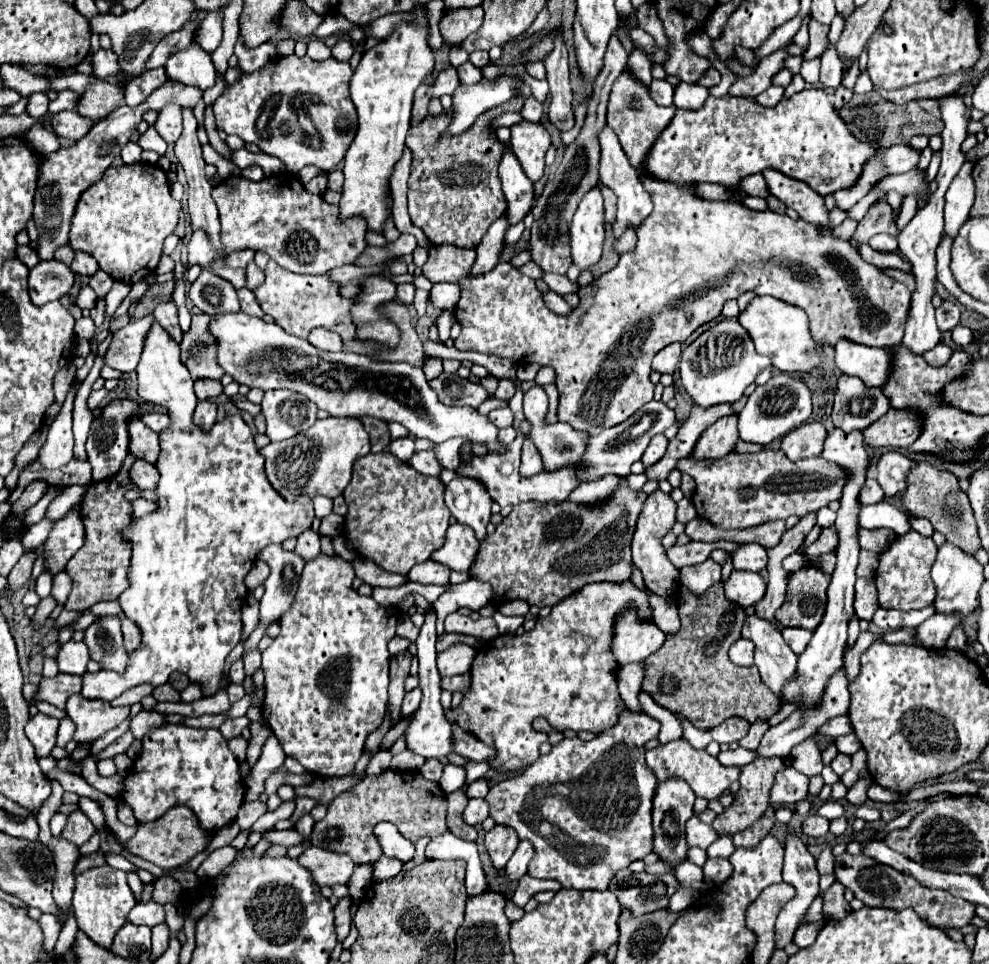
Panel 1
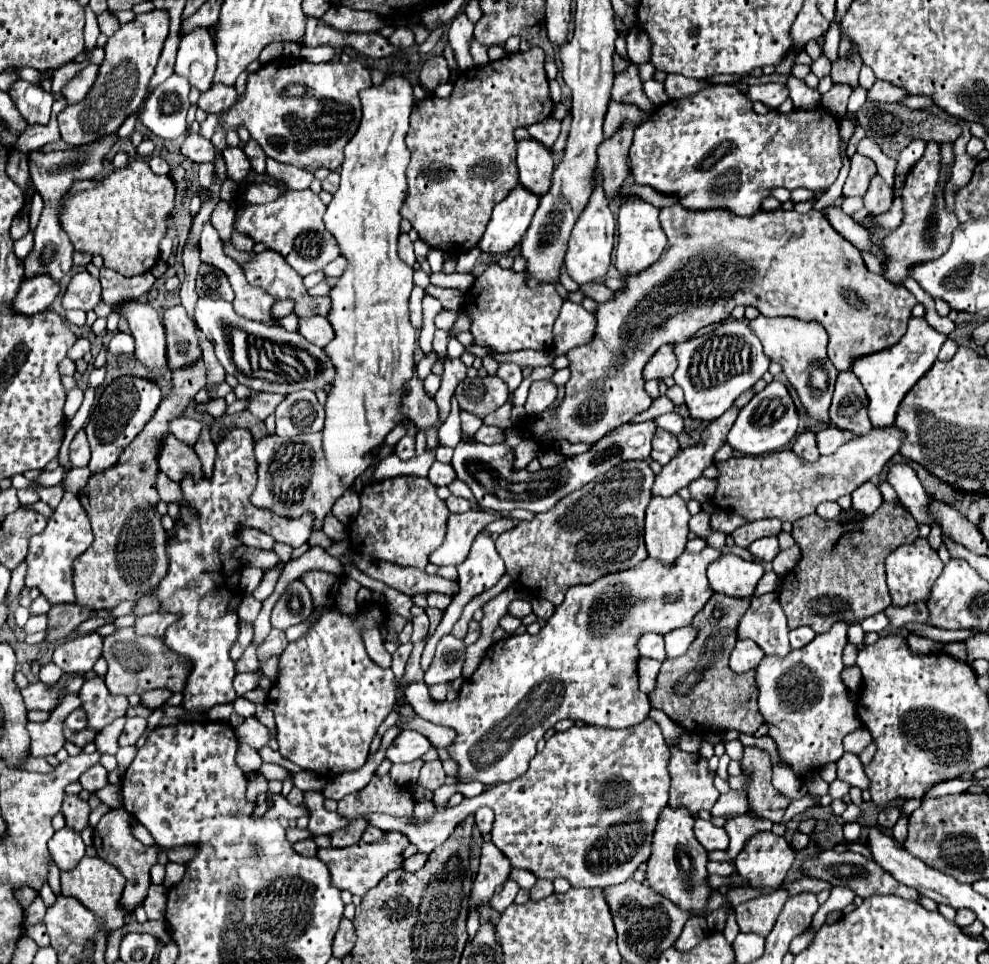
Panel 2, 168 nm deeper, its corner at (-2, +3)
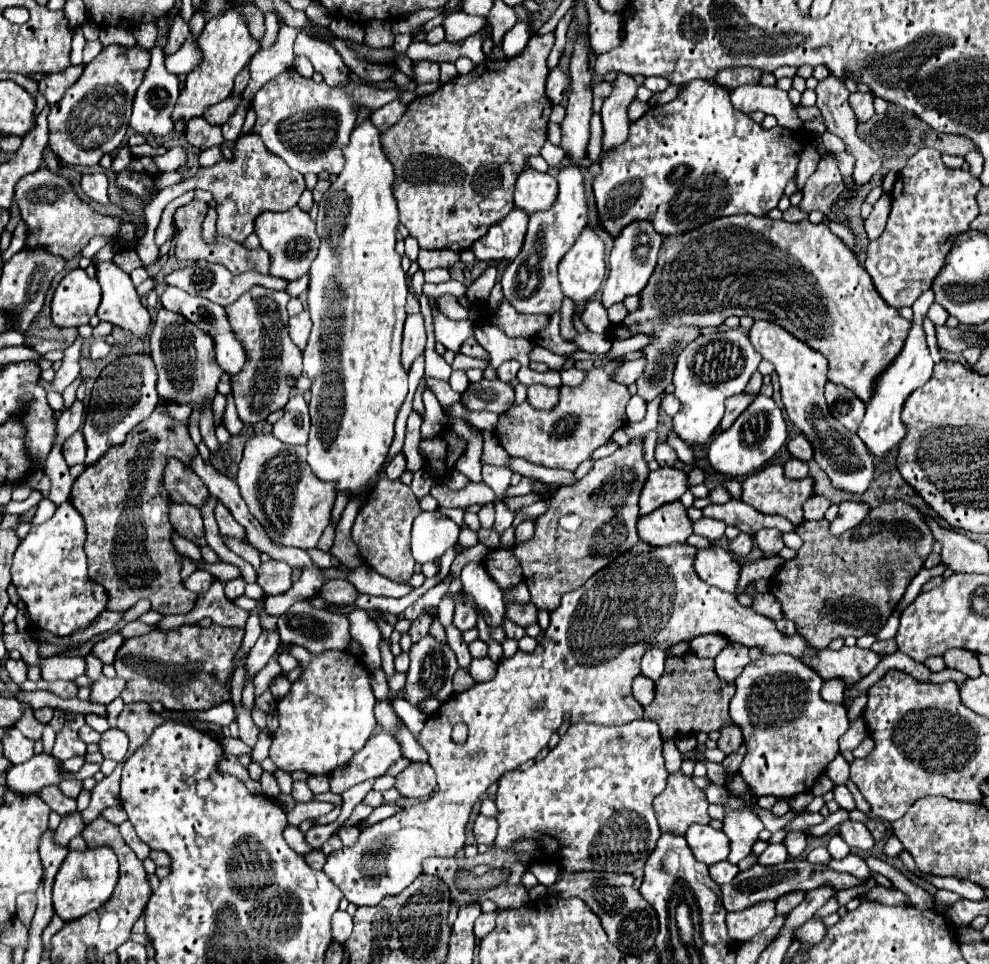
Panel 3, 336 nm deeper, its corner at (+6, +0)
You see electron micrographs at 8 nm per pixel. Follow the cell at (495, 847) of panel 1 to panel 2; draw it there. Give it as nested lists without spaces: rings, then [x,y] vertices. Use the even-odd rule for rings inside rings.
[[[485,841],[481,851],[479,871],[475,875],[475,885],[471,893],[471,905],[481,907],[483,903],[489,903],[491,897],[495,895],[495,889],[503,885],[503,881],[507,881],[509,873],[511,873],[511,863],[507,861],[507,857],[503,857],[503,853],[495,849],[493,841]]]

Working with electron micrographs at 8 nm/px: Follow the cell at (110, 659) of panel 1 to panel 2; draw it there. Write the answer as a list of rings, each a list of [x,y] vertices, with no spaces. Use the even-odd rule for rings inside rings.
[[[121,627],[115,633],[103,637],[103,657],[109,665],[105,685],[113,695],[143,695],[151,689],[183,691],[189,677],[191,663],[177,653],[171,653],[159,637],[135,637],[131,627]]]

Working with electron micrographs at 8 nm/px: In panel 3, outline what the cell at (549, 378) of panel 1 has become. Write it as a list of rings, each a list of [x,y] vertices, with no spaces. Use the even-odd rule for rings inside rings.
[[[567,368],[565,372],[561,372],[561,380],[565,386],[579,386],[585,380],[585,370],[579,368]]]

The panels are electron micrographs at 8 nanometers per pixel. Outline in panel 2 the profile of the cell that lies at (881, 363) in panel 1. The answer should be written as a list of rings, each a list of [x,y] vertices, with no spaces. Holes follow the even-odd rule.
[[[911,317],[907,333],[903,335],[903,339],[899,343],[895,343],[889,349],[883,349],[883,351],[871,353],[871,355],[863,355],[863,357],[857,357],[851,361],[851,371],[859,377],[859,381],[863,383],[863,387],[867,391],[867,397],[869,397],[869,417],[871,417],[873,427],[893,425],[897,407],[899,407],[901,399],[905,397],[907,389],[911,389],[911,385],[915,385],[915,381],[927,369],[931,369],[931,365],[935,363],[937,353],[945,341],[947,341],[947,335],[935,331],[925,319]]]

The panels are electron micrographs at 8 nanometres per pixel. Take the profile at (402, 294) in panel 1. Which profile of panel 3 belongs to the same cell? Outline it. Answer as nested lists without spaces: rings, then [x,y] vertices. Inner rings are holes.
[[[421,314],[407,316],[403,332],[403,352],[401,352],[401,366],[405,368],[405,372],[409,372],[415,358],[425,352],[425,340],[427,336],[423,326],[423,316]]]

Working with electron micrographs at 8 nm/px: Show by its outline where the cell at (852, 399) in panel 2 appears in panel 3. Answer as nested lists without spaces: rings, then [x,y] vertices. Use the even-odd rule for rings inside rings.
[[[827,382],[825,398],[833,418],[839,420],[847,430],[857,432],[865,414],[865,404],[849,388],[843,388],[833,382]]]

